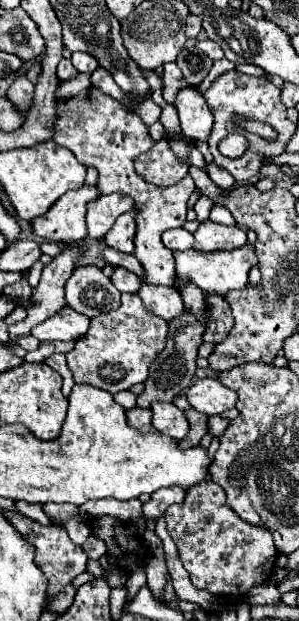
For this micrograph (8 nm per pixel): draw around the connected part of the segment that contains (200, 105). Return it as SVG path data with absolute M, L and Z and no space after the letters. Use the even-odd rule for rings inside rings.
M184 88L178 94L176 108L180 114L180 128L182 132L192 140L208 140L208 134L212 132L212 112L206 106L206 100L200 92L194 88Z

